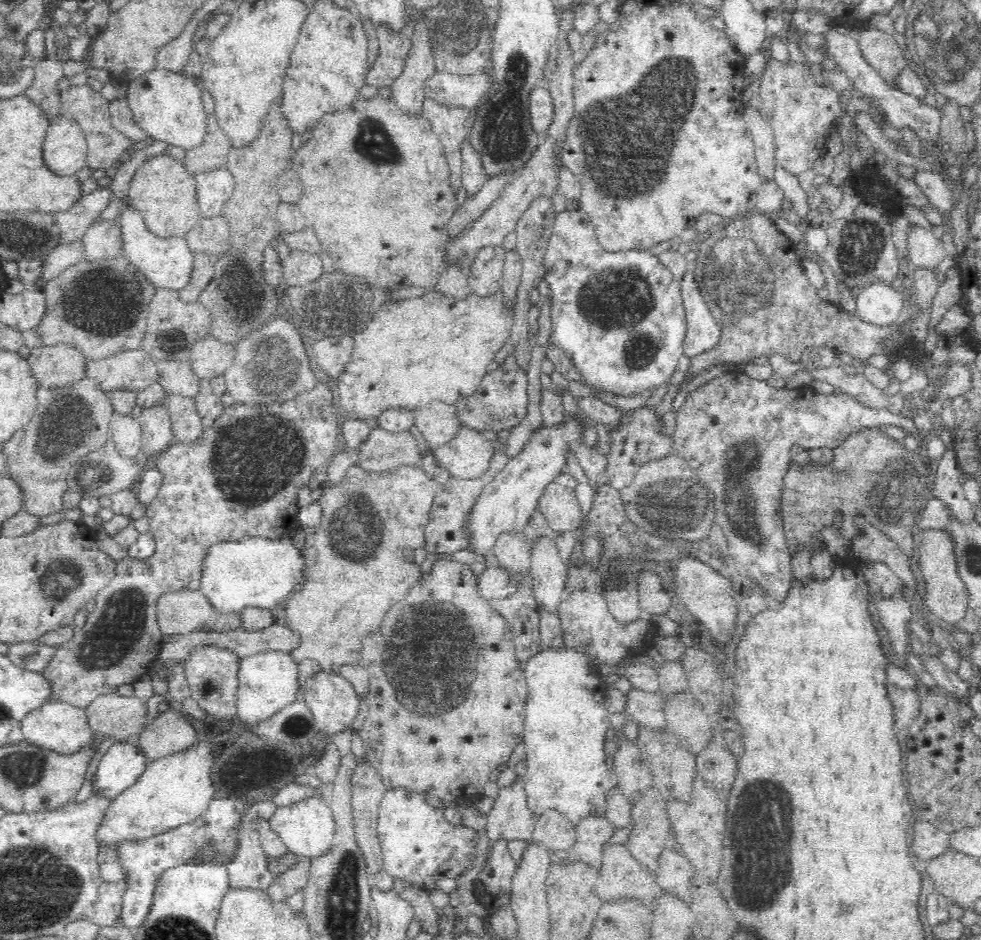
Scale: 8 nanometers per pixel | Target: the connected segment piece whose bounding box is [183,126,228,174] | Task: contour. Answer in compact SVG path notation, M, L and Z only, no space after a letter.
M212 126L211 129L212 134L208 134L208 142L204 142L204 146L188 150L188 162L183 163L192 170L192 174L196 174L196 170L212 170L212 166L216 166L216 154L224 154L224 150L228 150L228 138L224 138L224 132L220 134L220 126Z

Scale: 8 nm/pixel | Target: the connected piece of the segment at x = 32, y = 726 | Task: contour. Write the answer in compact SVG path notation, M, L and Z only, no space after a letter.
M50 700L31 710L22 722L23 738L40 748L60 754L72 754L91 742L94 732L87 722L87 709Z

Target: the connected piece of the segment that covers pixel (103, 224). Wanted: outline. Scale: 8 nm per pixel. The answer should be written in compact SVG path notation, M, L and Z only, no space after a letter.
M104 219L92 223L83 235L88 258L118 257L123 252L121 229L116 220Z

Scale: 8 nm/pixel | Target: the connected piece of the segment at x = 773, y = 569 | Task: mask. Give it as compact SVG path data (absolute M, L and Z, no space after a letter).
M732 368L726 373L718 372L717 376L689 392L676 411L675 419L675 430L670 436L672 450L690 462L692 470L700 474L701 480L714 493L713 522L720 526L726 537L726 552L730 560L758 582L761 592L770 602L782 602L782 598L787 597L793 576L790 548L784 537L784 524L780 517L781 487L792 467L792 451L807 453L816 448L833 449L854 432L881 426L901 426L915 437L922 436L916 427L917 421L899 414L890 414L885 408L870 408L841 393L819 396L810 385L799 389L775 389L766 380L752 379L738 368Z

